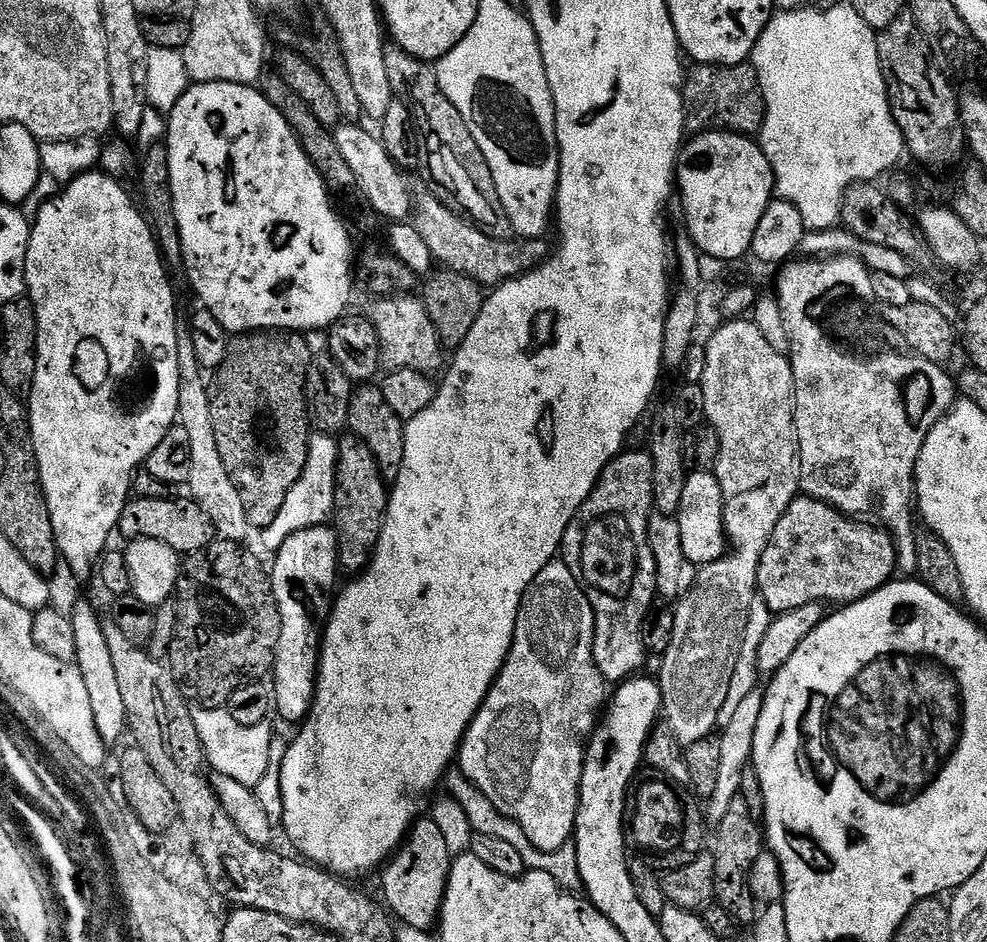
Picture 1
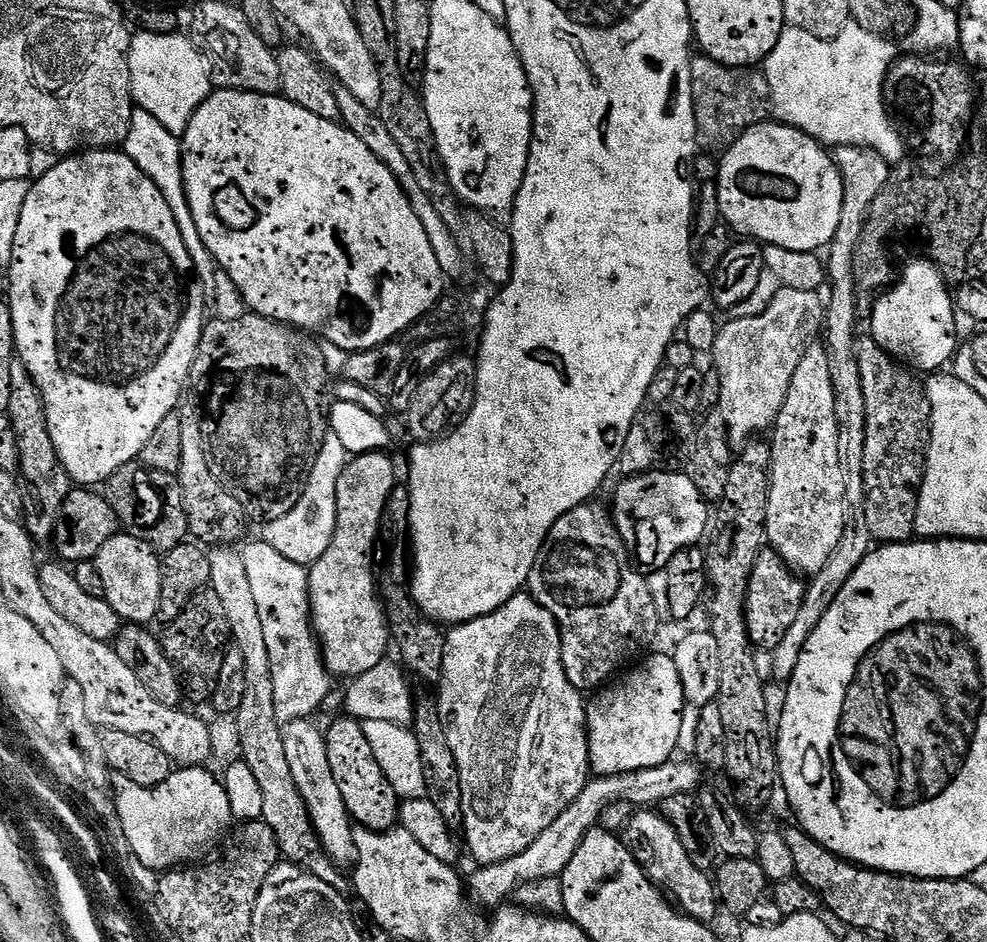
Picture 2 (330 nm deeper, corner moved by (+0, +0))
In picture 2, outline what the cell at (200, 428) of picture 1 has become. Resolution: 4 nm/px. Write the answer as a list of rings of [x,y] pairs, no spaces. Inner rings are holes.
[[[216,546],[208,552],[210,562],[210,587],[218,594],[222,610],[226,610],[228,631],[234,641],[234,648],[240,651],[239,663],[244,665],[246,674],[246,694],[242,694],[242,704],[234,714],[236,732],[240,735],[242,758],[254,770],[254,778],[262,790],[262,819],[274,830],[278,838],[280,855],[289,864],[296,864],[302,870],[322,878],[330,886],[343,889],[344,876],[312,825],[310,814],[298,786],[294,786],[294,774],[290,774],[290,762],[286,762],[286,750],[282,746],[281,721],[276,718],[274,706],[274,682],[270,674],[270,654],[266,654],[266,637],[262,635],[262,622],[258,618],[258,608],[254,594],[250,591],[250,580],[246,578],[243,555],[232,546]]]

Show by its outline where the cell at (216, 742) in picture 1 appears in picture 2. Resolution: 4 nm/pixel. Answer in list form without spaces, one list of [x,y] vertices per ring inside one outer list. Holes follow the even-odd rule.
[[[257,542],[242,548],[246,578],[250,580],[250,591],[254,594],[254,603],[258,608],[258,618],[262,622],[262,635],[266,637],[266,654],[270,654],[270,674],[274,682],[274,706],[276,718],[281,722],[306,720],[315,717],[315,712],[324,704],[334,684],[329,676],[324,658],[320,655],[320,645],[312,630],[312,618],[308,607],[308,568],[302,564],[282,558],[274,546]]]

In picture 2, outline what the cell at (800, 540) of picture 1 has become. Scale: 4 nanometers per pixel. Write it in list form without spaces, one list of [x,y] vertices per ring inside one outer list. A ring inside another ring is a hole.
[[[761,551],[750,574],[744,611],[753,649],[770,654],[776,649],[778,642],[782,642],[782,634],[790,630],[790,625],[794,623],[794,617],[798,615],[798,610],[802,606],[805,587],[805,581],[789,568],[777,552]]]

